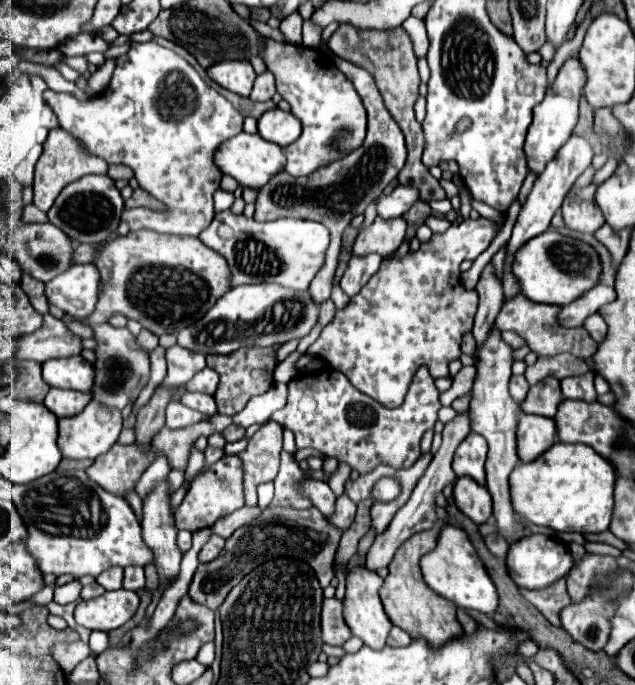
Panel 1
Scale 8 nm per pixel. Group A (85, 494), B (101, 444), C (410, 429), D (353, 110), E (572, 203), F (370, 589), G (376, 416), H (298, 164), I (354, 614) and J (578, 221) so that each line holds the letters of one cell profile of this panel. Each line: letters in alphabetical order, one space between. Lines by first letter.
A
B
C G
D H
E J
F I

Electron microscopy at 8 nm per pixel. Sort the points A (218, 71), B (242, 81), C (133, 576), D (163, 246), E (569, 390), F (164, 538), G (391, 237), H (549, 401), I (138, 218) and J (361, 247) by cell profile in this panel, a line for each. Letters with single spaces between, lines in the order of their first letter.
A B
C
D
E
F
G J
H
I

